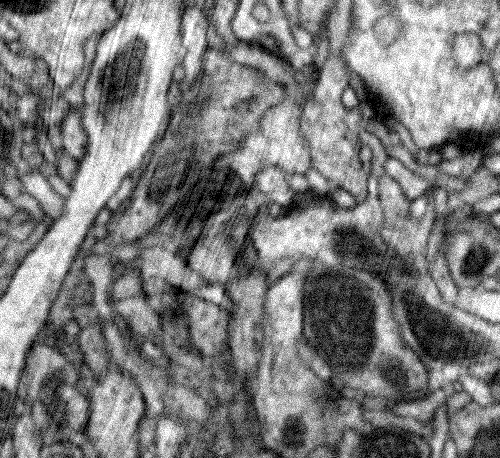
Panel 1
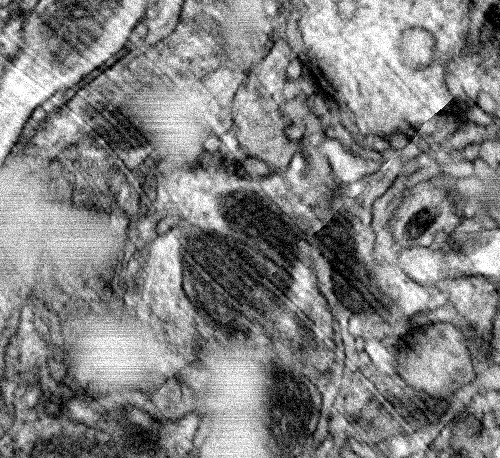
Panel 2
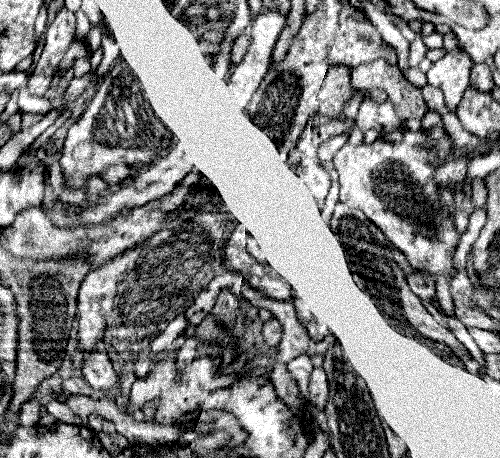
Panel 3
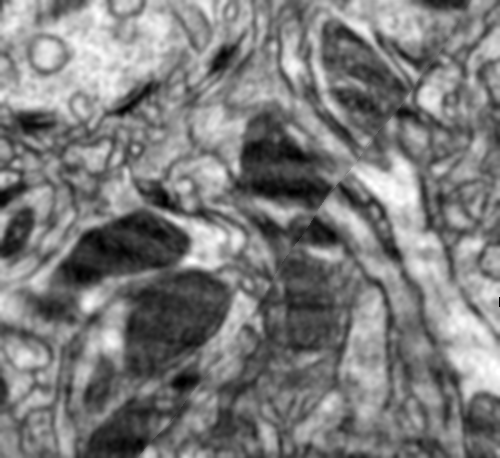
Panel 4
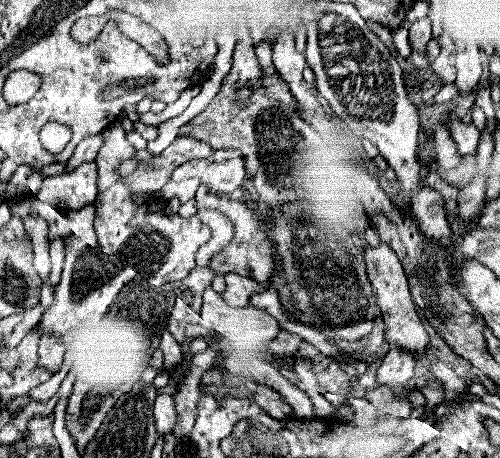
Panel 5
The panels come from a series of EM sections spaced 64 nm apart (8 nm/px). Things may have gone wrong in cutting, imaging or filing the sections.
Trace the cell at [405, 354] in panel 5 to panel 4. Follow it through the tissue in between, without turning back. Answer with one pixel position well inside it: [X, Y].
[328, 414]

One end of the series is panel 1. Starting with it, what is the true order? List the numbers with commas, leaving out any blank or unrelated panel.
1, 2, 4, 5, 3

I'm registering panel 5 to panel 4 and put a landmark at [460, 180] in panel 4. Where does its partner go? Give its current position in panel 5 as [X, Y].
[449, 118]

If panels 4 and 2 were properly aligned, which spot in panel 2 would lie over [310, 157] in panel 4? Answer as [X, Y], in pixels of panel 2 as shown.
[108, 109]

